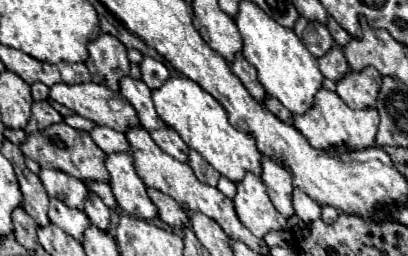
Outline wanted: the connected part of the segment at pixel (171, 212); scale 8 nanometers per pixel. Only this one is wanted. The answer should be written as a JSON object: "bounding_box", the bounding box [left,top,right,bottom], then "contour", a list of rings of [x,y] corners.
{"bounding_box":[146,188,188,228],"contour":[[[148,188],[146,192],[148,192],[148,198],[152,200],[152,204],[156,206],[162,222],[170,224],[172,228],[182,228],[188,224],[188,216],[186,216],[186,212],[182,212],[182,208],[178,206],[176,200],[172,200],[170,196],[166,196],[154,188]]]}

